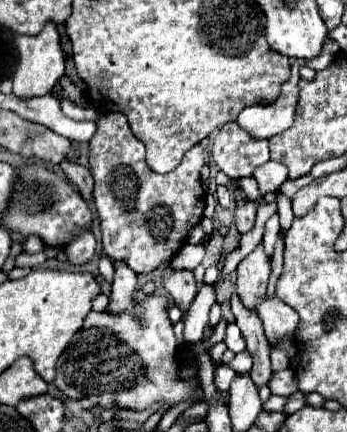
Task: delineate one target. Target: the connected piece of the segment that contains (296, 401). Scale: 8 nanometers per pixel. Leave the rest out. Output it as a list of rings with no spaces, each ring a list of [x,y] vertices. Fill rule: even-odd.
[[[296,391],[294,395],[288,397],[288,403],[286,403],[284,411],[298,411],[298,409],[302,409],[304,405],[306,405],[306,393]]]

